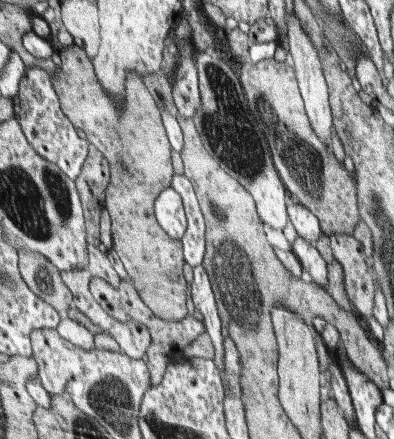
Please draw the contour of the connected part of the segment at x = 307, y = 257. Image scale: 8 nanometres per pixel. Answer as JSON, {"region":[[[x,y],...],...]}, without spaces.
{"region":[[[298,235],[291,250],[301,262],[304,272],[308,272],[312,276],[312,282],[316,282],[322,289],[326,289],[328,286],[328,262],[323,259],[315,244]]]}

